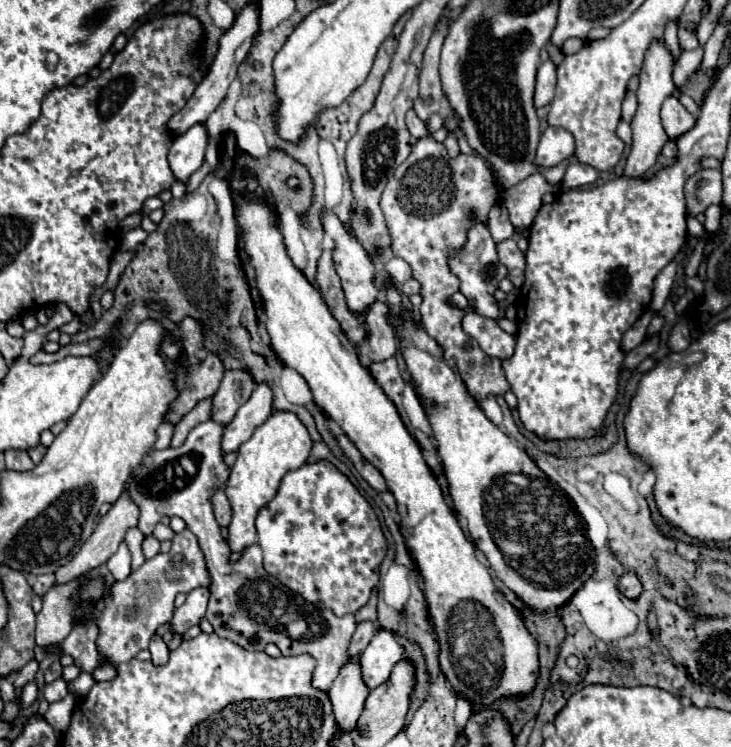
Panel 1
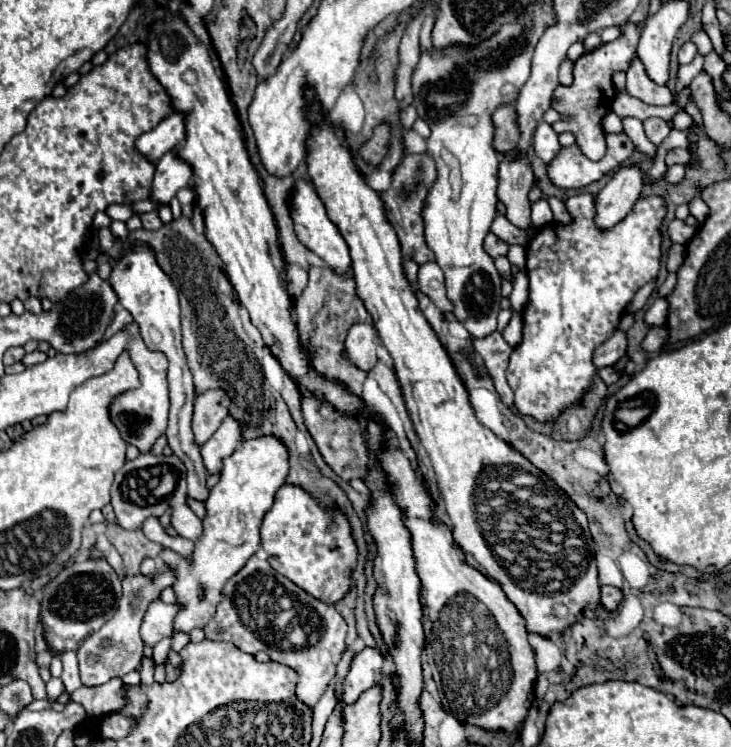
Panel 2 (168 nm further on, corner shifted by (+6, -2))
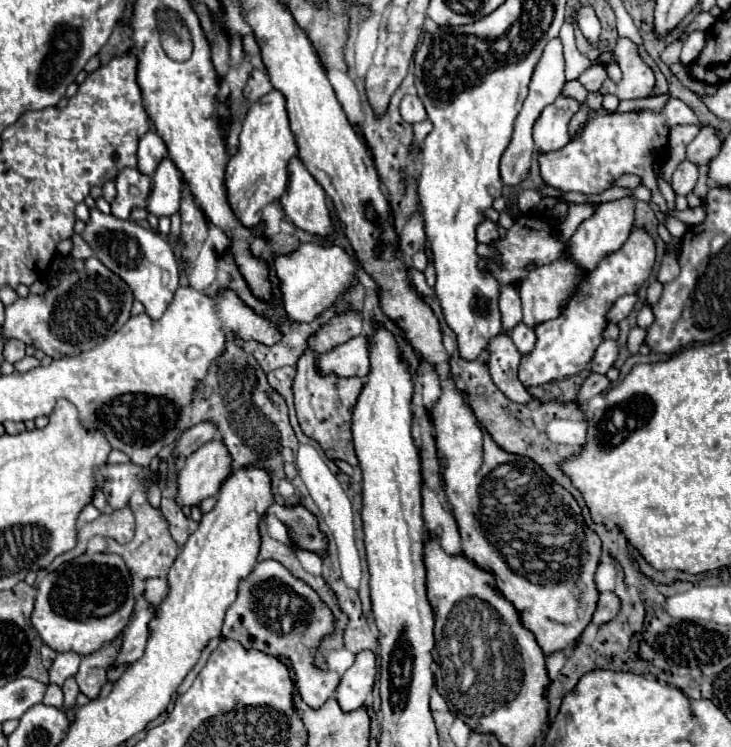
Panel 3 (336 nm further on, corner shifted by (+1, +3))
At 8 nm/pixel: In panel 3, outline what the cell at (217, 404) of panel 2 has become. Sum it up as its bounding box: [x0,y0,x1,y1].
[176,421,218,457]

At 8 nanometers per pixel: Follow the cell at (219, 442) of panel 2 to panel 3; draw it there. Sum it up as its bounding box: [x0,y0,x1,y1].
[178,439,232,505]

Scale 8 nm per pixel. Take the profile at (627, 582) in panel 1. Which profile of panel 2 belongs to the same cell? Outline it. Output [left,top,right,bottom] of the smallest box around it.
[601,586,623,612]

